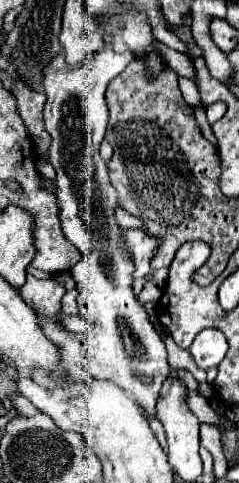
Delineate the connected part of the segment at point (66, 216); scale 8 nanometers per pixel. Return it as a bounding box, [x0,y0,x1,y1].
[40,44,170,414]

